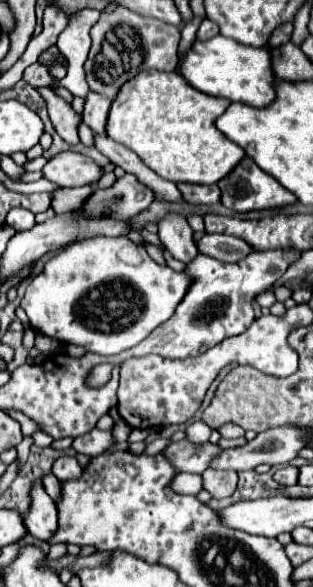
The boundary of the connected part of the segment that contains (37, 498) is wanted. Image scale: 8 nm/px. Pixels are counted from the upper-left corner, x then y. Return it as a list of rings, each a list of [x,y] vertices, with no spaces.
[[[42,480],[32,484],[32,496],[30,496],[30,510],[24,516],[24,524],[28,534],[32,534],[38,540],[48,540],[58,526],[58,512],[54,500],[44,492]]]

